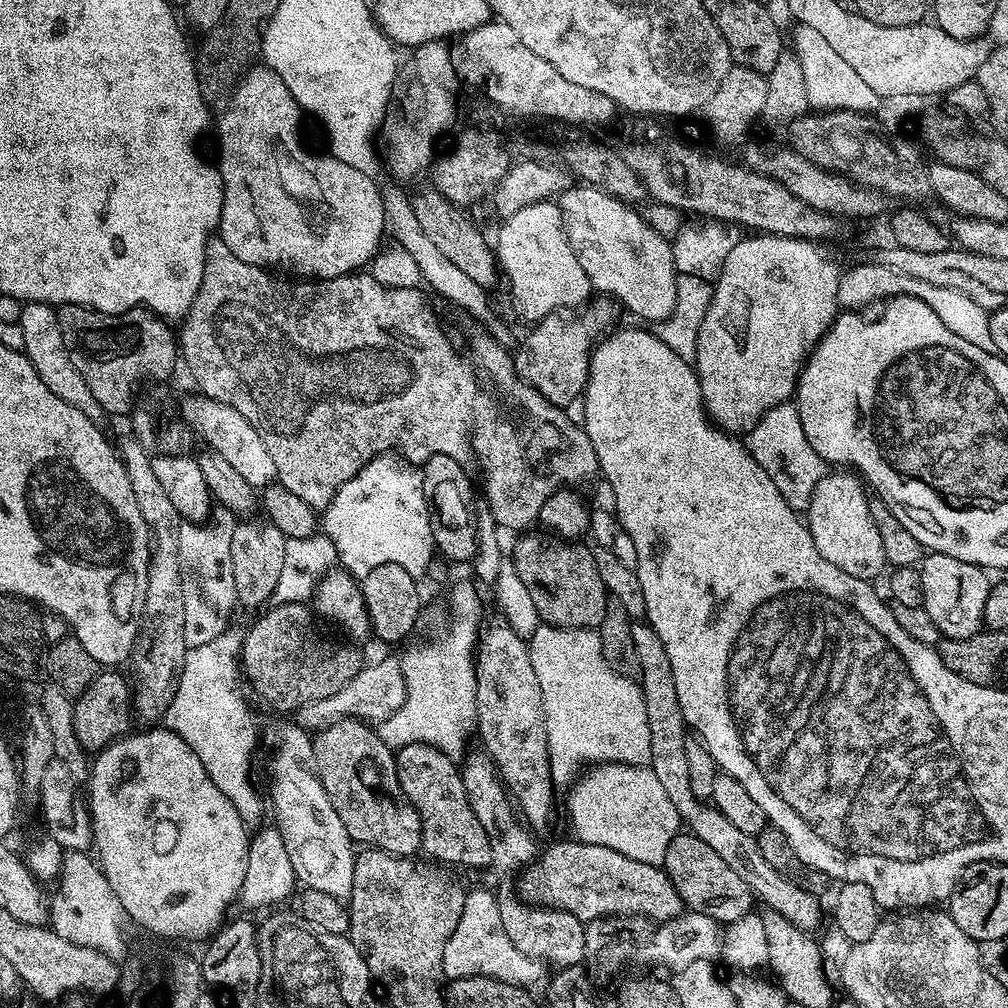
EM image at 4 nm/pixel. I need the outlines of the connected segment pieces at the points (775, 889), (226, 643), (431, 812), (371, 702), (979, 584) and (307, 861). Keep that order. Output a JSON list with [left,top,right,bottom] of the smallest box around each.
[[632,622,821,930],[164,626,266,830],[395,744,491,869],[298,660,408,730],[919,551,990,640],[270,722,354,901]]

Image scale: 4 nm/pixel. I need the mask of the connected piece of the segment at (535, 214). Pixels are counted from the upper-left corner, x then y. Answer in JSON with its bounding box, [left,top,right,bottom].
[494,203,594,322]

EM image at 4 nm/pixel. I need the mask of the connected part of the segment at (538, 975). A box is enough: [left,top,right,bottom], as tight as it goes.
[442,888,546,990]

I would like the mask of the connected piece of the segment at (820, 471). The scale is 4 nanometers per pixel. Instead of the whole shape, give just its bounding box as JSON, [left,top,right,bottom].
[746,403,830,513]

